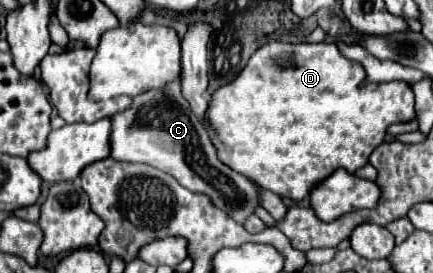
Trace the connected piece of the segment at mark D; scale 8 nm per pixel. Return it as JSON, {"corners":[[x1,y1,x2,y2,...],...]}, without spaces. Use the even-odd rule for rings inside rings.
{"corners":[[268,42,264,46,258,48,258,52,252,54,252,58,248,60,248,64,244,66,244,70,230,82,220,86,208,104,206,110,206,122,208,122,208,134,210,134,210,142,216,148,218,160,222,160,226,166,230,166,234,172,244,174,246,178,250,178,254,184,258,184,260,188,266,188,282,198,290,198,290,200,304,200,310,190,320,184,324,178,328,178,336,168,344,168,348,172,356,172,358,168,362,168,368,162,368,156,372,154,372,150,382,144,384,136,386,136,386,128,394,122,404,122,404,120,414,120,414,94,410,84,406,82,370,82,364,84,366,80,366,72,362,70,362,66,358,62,346,60,340,50,336,48,336,44,332,42,320,42,320,44,288,44,288,42]]}

